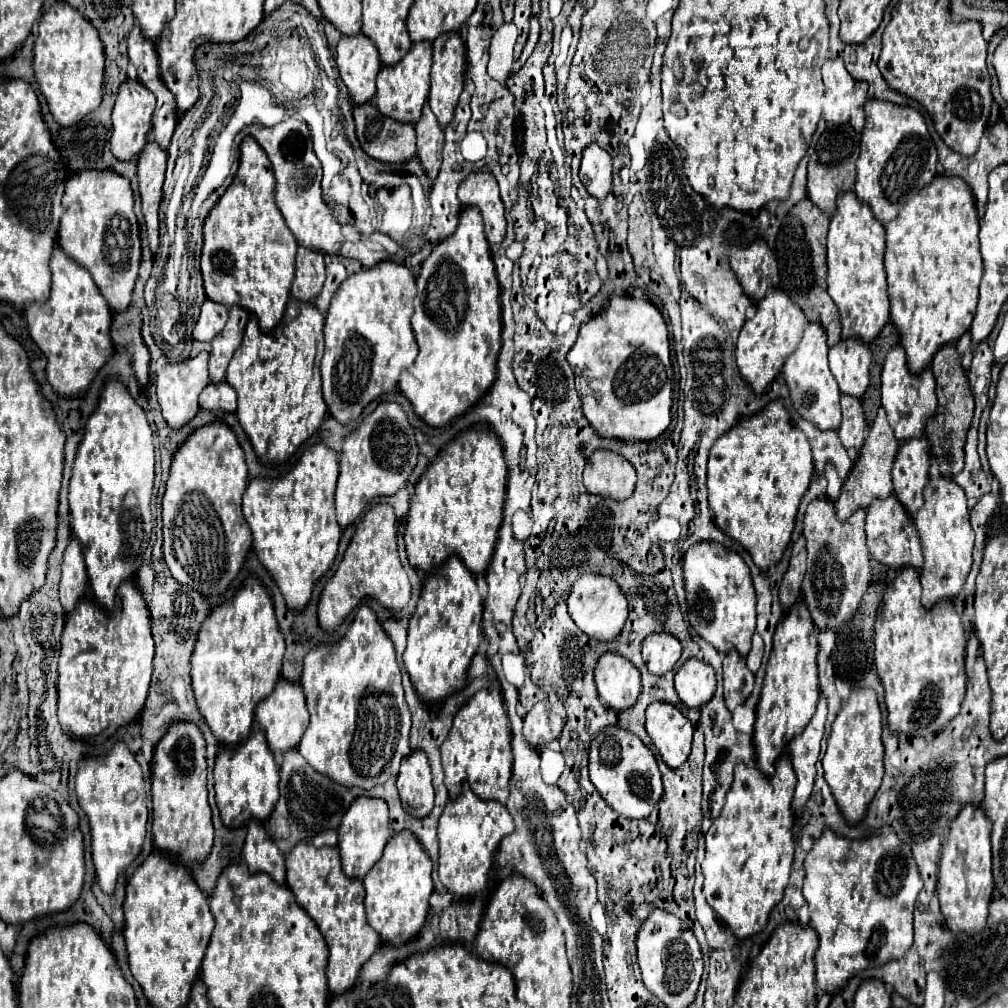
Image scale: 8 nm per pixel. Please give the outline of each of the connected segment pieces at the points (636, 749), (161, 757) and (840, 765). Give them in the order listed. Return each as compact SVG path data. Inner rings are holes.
M619 727L603 729L591 741L589 777L605 803L617 815L627 819L647 819L647 815L651 815L651 811L659 805L659 799L663 797L663 783L655 755L647 745L641 743L639 737L633 737Z
M191 721L173 723L153 753L151 801L153 801L153 841L161 851L177 855L183 865L203 861L213 847L211 807L207 803L207 763L205 739Z
M863 687L853 689L847 703L839 709L835 717L831 735L827 739L827 753L823 757L825 779L831 787L831 793L851 825L863 819L867 805L877 793L883 779L883 741L881 741L881 709L875 689Z

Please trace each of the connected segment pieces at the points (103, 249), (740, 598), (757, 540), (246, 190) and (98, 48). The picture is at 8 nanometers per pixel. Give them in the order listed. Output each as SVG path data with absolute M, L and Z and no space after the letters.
M77 171L65 183L63 209L65 211L61 215L61 227L59 227L61 247L71 259L81 263L91 273L95 285L107 299L111 311L127 309L131 303L131 291L135 287L137 269L141 261L139 227L137 227L137 217L133 213L133 191L129 187L129 181L123 179L121 175L115 175L115 171Z
M695 543L683 555L681 565L689 625L719 653L737 649L745 657L755 633L755 589L743 559L719 543Z
M783 399L771 401L757 415L739 419L739 423L711 447L707 489L713 519L723 533L751 553L759 569L767 571L779 563L791 539L797 507L811 483L813 471L807 435L791 421Z
M245 137L241 143L239 169L227 191L209 211L203 225L201 273L205 293L211 301L239 305L251 311L263 331L271 331L285 313L291 281L295 275L295 253L299 243L287 225L279 207L275 207L275 179L271 161L255 139Z
M57 1L43 11L33 45L33 71L41 93L47 99L53 119L67 127L91 113L101 103L103 45L95 27L69 3Z

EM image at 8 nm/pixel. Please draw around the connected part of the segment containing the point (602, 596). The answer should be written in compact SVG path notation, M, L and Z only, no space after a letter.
M591 573L583 575L581 579L577 579L573 583L567 605L569 605L569 615L575 621L575 625L589 639L595 639L599 643L617 639L621 635L621 631L625 627L625 621L627 621L627 611L629 611L627 609L627 599L625 599L623 591L619 589L619 585L605 575L591 575Z

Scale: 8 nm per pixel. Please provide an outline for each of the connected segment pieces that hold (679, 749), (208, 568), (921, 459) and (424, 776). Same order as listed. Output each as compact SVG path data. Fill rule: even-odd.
M651 703L645 729L667 767L679 769L689 759L693 725L671 703Z
M221 419L195 429L177 449L171 461L163 495L163 559L175 581L203 595L223 593L237 577L247 551L251 531L241 513L241 495L247 487L247 465L235 431Z
M915 437L901 443L893 463L893 491L909 515L923 505L923 487L929 475L927 437Z
M411 751L407 759L403 759L399 775L397 775L397 789L401 795L403 809L413 817L425 817L433 809L433 785L431 785L431 767L427 755L423 751Z

